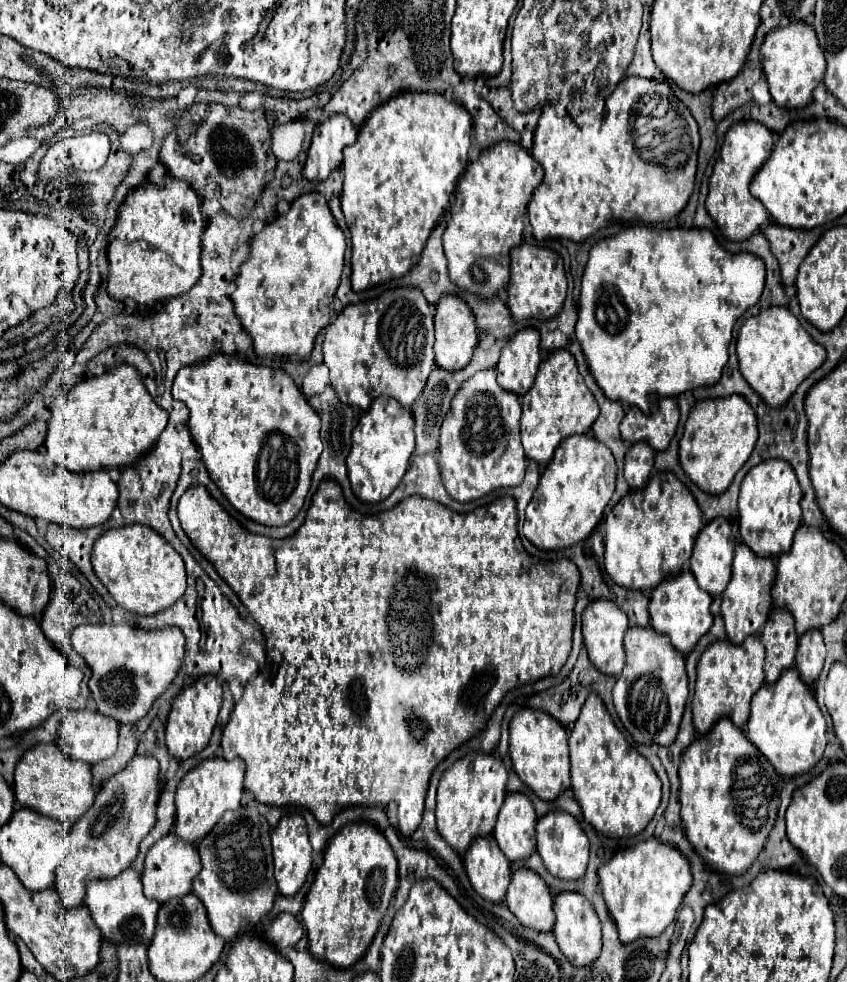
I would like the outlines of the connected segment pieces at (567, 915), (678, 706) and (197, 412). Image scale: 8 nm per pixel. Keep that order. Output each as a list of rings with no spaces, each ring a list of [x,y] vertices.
[[[560,892],[554,898],[554,914],[556,924],[552,934],[556,936],[556,942],[562,950],[562,954],[570,960],[574,966],[586,966],[600,954],[600,920],[594,912],[592,904],[578,892]]]
[[[650,626],[630,628],[624,638],[624,650],[626,666],[614,684],[616,712],[638,744],[670,746],[676,740],[688,698],[684,656],[672,648],[668,636],[654,632]]]
[[[220,352],[180,368],[174,378],[172,396],[188,406],[188,426],[194,444],[214,484],[224,492],[228,502],[246,518],[264,526],[288,524],[304,504],[312,472],[322,452],[318,412],[308,404],[294,380],[280,368],[256,366],[238,356]]]

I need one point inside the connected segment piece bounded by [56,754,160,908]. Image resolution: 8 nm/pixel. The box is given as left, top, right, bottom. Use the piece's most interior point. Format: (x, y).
(105, 840)

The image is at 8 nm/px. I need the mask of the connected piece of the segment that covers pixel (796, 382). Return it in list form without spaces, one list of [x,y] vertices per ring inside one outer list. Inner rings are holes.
[[[784,306],[766,308],[764,312],[748,318],[736,340],[736,354],[744,380],[760,394],[766,404],[782,406],[816,368],[826,360],[826,352],[812,336],[800,326],[798,318]]]

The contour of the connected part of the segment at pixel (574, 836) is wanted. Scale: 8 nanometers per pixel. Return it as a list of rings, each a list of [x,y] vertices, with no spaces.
[[[552,810],[546,816],[542,816],[538,820],[538,828],[536,828],[536,842],[538,842],[536,850],[540,852],[540,856],[552,876],[564,878],[564,880],[578,880],[584,876],[586,866],[588,866],[590,842],[588,842],[586,832],[580,828],[580,824],[574,816],[570,816],[564,810]]]

